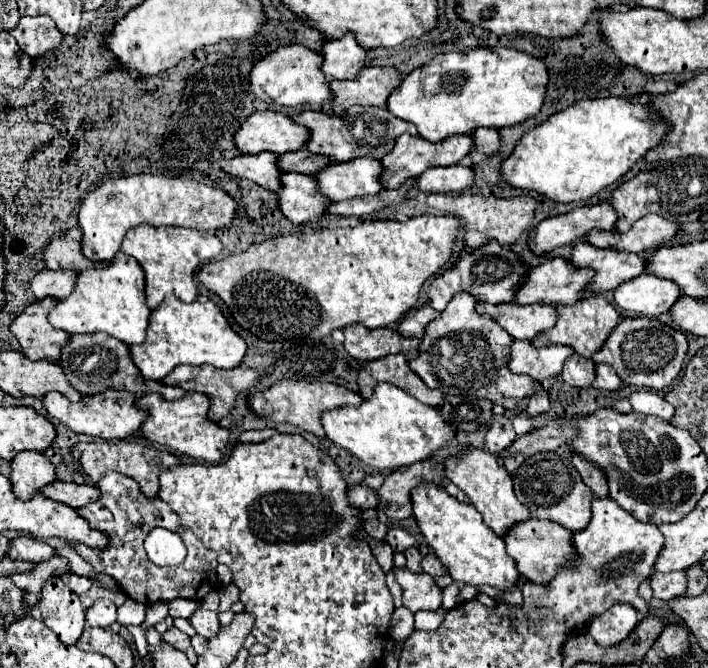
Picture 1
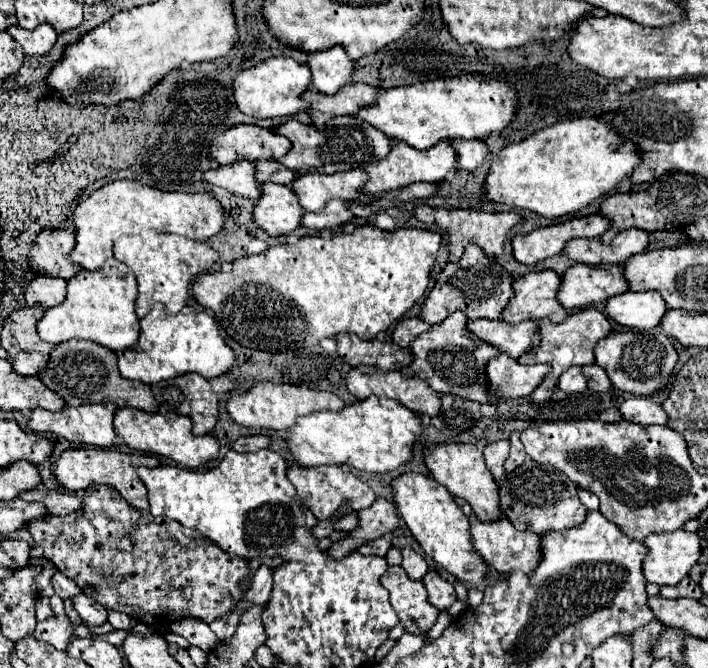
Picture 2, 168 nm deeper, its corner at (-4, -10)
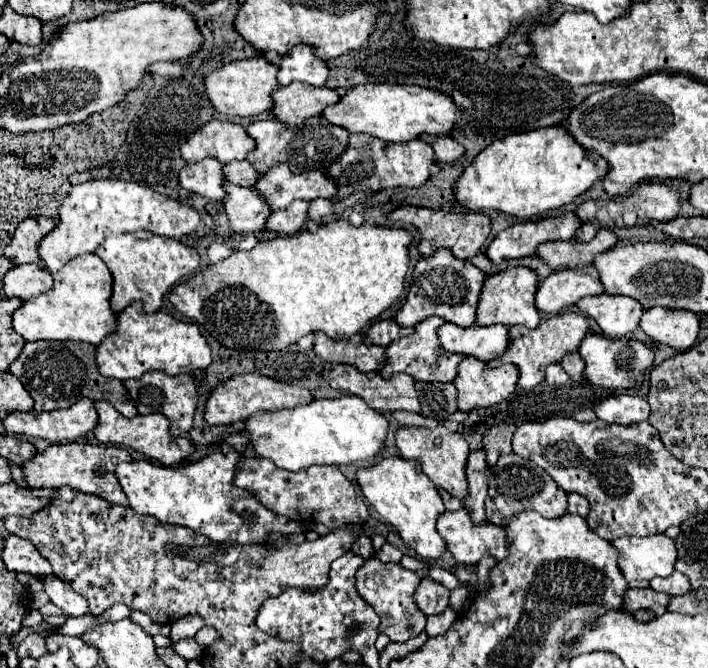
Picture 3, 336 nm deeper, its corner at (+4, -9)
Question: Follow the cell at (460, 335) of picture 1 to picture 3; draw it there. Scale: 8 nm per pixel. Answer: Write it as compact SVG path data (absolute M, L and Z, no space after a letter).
M428 317L428 319L424 319L422 323L416 325L412 335L398 339L394 345L388 345L386 347L388 361L380 369L380 375L390 377L394 373L408 373L416 381L452 383L456 379L456 367L460 365L460 361L464 357L462 355L448 355L448 351L444 351L444 347L440 347L440 341L438 341L438 335L436 335L436 331L440 329L440 323L444 323L444 319Z

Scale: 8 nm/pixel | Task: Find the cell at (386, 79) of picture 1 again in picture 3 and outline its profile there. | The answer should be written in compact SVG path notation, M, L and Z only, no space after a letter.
M290 83L288 87L280 87L272 97L272 113L278 121L284 121L288 125L302 125L308 117L320 115L324 107L340 101L340 93L336 89L316 89L306 83Z

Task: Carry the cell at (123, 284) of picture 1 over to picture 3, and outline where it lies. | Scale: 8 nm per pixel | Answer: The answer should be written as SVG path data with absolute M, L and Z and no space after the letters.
M80 255L54 275L54 287L14 311L14 329L26 341L86 341L98 345L116 331L116 313L110 307L112 273L98 255Z

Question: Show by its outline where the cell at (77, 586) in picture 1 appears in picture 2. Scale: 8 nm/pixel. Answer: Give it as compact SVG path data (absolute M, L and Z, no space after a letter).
M54 572L54 576L52 576L52 586L54 586L54 590L56 590L56 594L60 596L60 598L72 598L72 596L76 596L76 592L80 592L80 588L76 586L76 582L74 580L70 580L68 576L64 576L62 572Z

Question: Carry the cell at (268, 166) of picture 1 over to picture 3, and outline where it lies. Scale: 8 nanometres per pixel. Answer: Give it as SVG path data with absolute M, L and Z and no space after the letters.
M208 157L200 163L190 163L180 171L180 185L188 191L194 191L198 195L204 195L208 199L224 199L224 165L220 161Z

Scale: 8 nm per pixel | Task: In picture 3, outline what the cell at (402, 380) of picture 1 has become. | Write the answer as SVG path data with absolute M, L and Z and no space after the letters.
M336 365L330 371L330 387L344 391L344 393L350 393L350 395L358 395L370 407L384 411L384 413L392 413L392 411L398 411L398 409L420 413L420 401L418 401L416 389L414 389L414 379L406 373L396 373L388 379L384 379L378 371L362 373L362 371L356 371L356 367L352 367L352 365Z

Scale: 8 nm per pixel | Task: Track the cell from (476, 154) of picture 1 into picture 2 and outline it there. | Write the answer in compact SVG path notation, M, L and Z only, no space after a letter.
M452 140L450 144L456 152L458 168L464 168L470 172L476 170L476 166L480 166L488 154L488 148L482 140Z

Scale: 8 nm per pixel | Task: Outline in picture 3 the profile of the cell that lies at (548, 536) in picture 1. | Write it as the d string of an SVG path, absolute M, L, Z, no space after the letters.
M464 507L454 511L454 513L446 511L444 515L440 515L438 517L438 531L440 531L440 535L444 535L444 539L448 543L448 551L452 553L452 557L464 565L478 565L478 561L484 555L490 555L492 559L502 561L508 557L508 551L510 551L506 527L498 527L486 519L482 523L472 523L472 517L468 515L468 511L464 511Z

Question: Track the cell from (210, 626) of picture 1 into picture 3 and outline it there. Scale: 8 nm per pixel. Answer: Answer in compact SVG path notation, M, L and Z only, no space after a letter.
M186 615L170 625L170 639L176 643L180 639L194 637L204 627L204 621L200 615Z

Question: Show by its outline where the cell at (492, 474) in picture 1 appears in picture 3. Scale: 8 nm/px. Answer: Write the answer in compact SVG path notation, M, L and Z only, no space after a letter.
M400 427L396 431L396 445L402 451L404 459L418 461L422 471L436 483L436 487L448 491L456 499L468 497L468 481L466 481L466 465L468 465L468 443L462 439L460 433L452 433L446 427L436 429L416 429L416 427Z

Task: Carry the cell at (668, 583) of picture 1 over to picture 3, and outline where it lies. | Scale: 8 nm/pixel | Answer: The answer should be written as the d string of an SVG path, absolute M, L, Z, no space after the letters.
M674 571L670 577L656 577L650 581L650 587L658 593L666 595L684 595L690 591L690 581L680 573Z

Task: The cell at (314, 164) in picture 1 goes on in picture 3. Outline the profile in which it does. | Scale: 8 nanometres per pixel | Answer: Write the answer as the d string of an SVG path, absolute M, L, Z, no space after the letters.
M244 159L244 161L232 161L224 165L224 177L230 183L242 185L242 187L254 187L256 179L260 179L260 173Z

